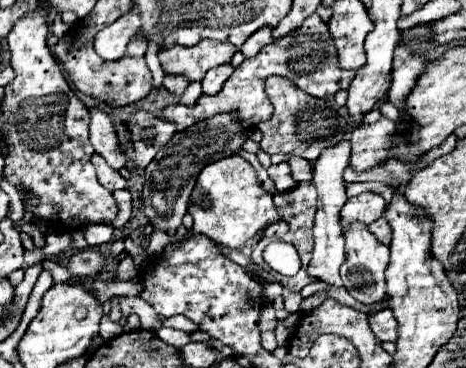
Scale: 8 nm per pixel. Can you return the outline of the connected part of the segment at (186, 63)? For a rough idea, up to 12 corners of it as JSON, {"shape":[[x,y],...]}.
{"shape":[[199,41],[159,51],[165,73],[201,81],[205,71],[229,63],[237,47]]}

